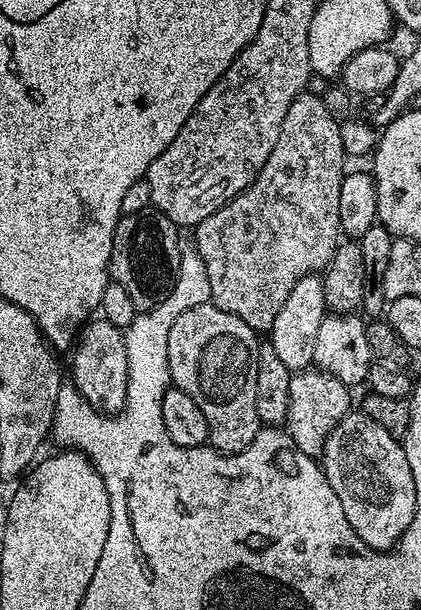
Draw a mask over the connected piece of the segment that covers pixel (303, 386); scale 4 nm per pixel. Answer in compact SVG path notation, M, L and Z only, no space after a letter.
M316 368L302 370L290 377L285 422L289 438L299 452L303 452L308 458L320 459L327 436L331 436L335 424L339 424L339 420L343 420L345 415L350 413L349 394L350 387L335 380L330 374L322 374Z

